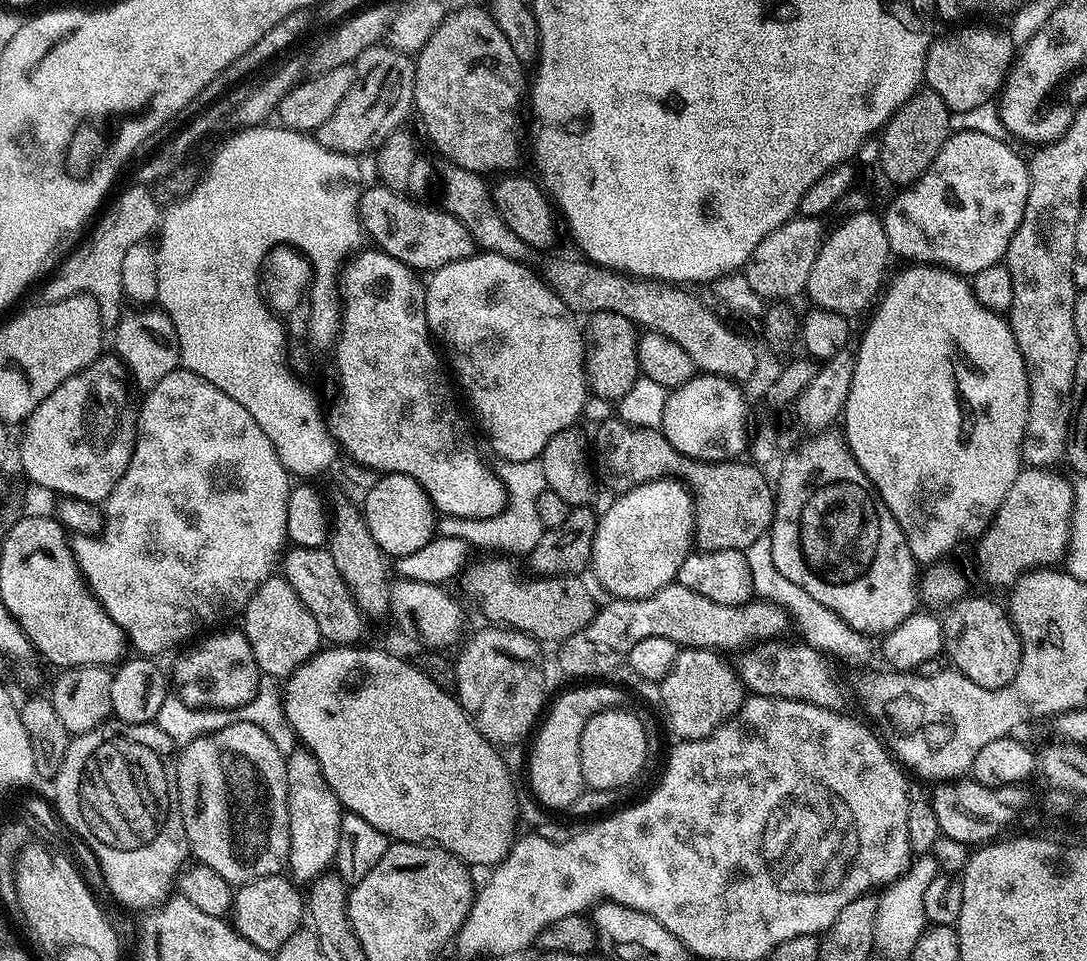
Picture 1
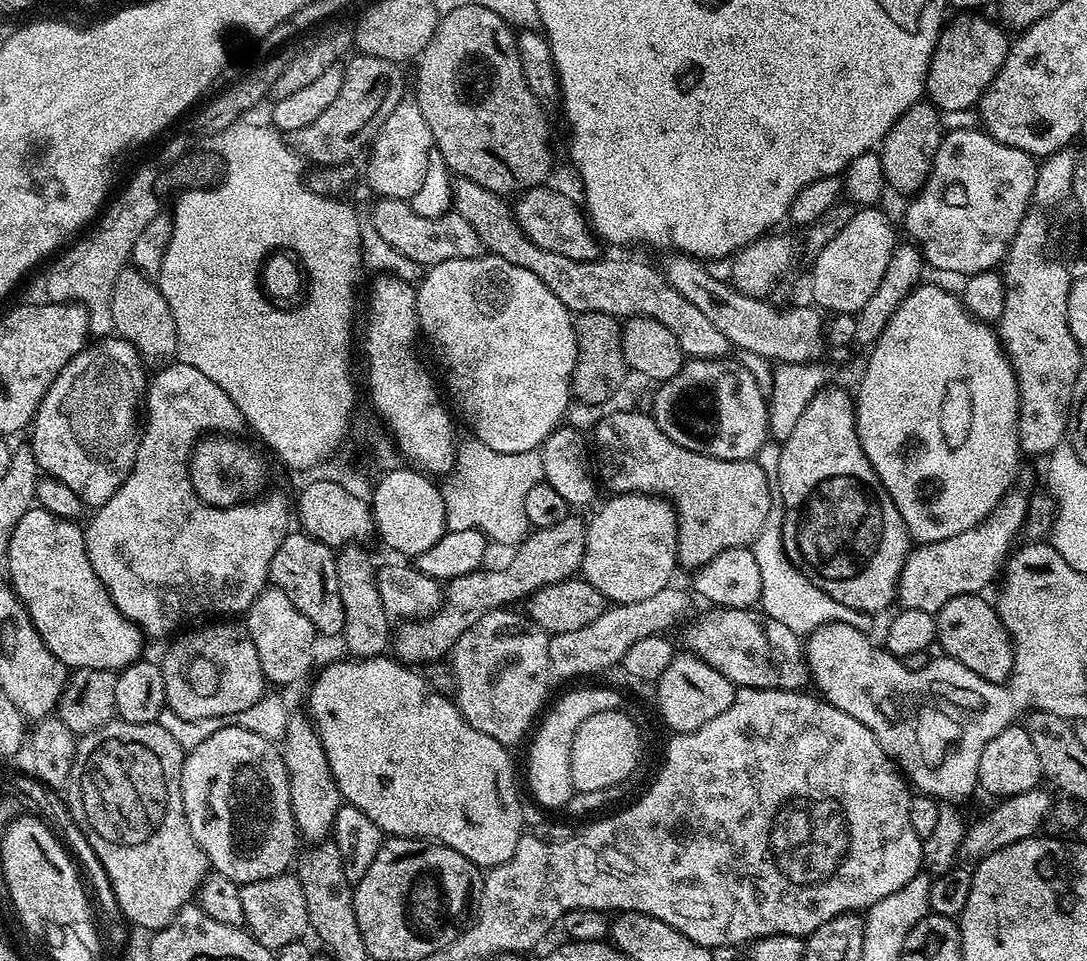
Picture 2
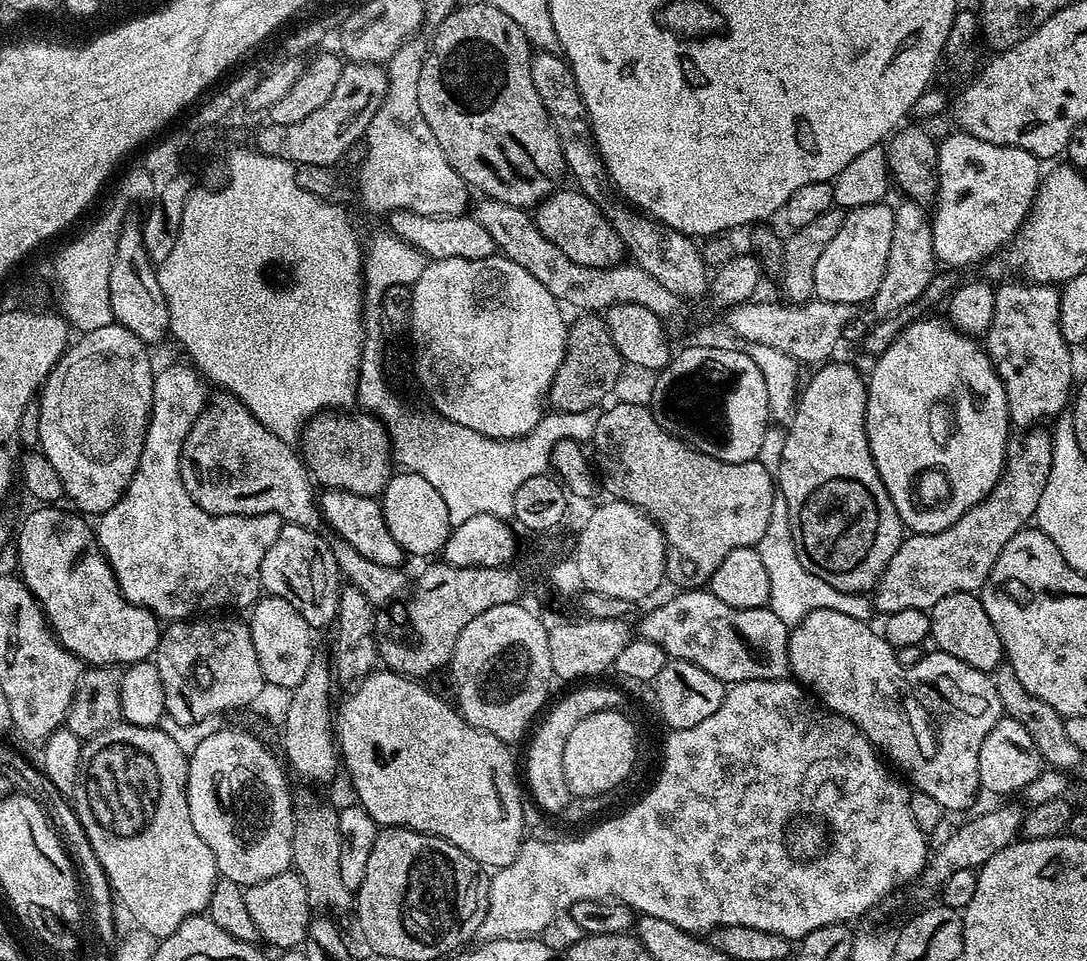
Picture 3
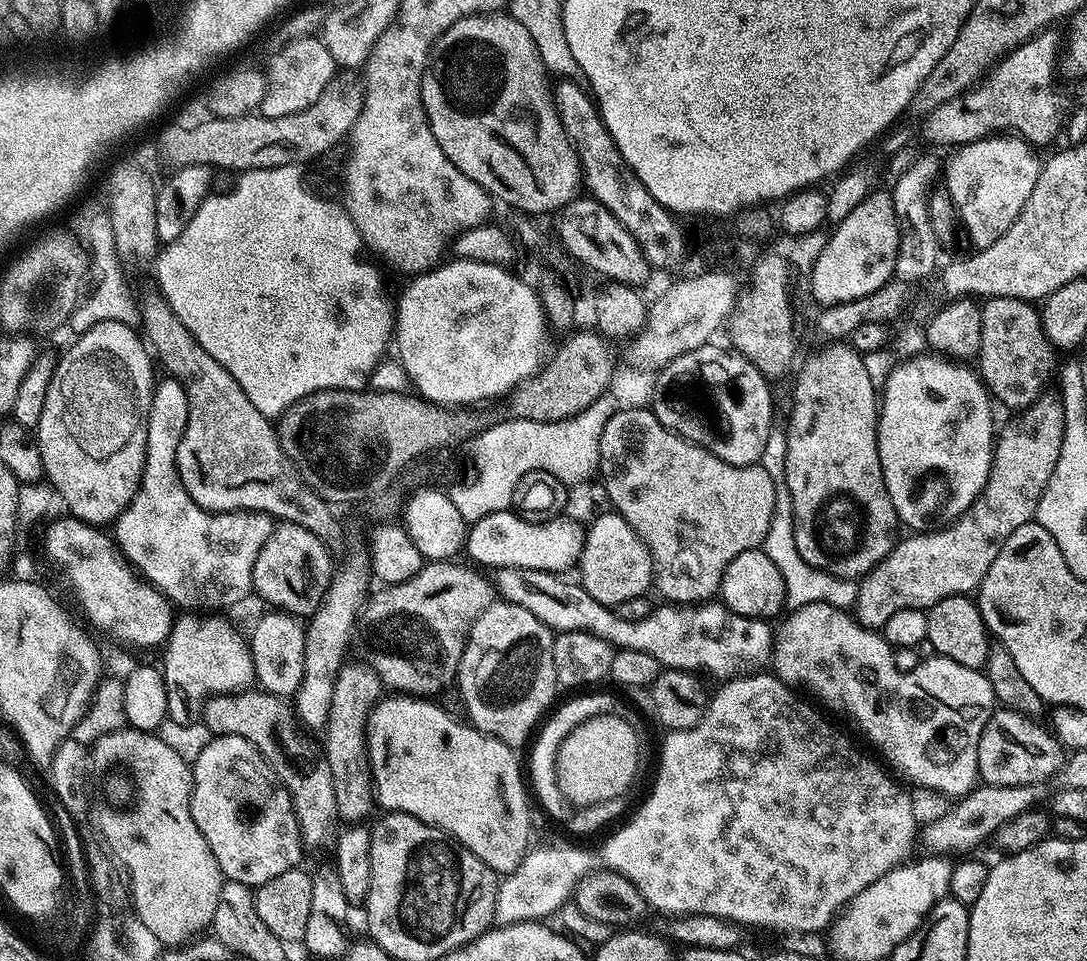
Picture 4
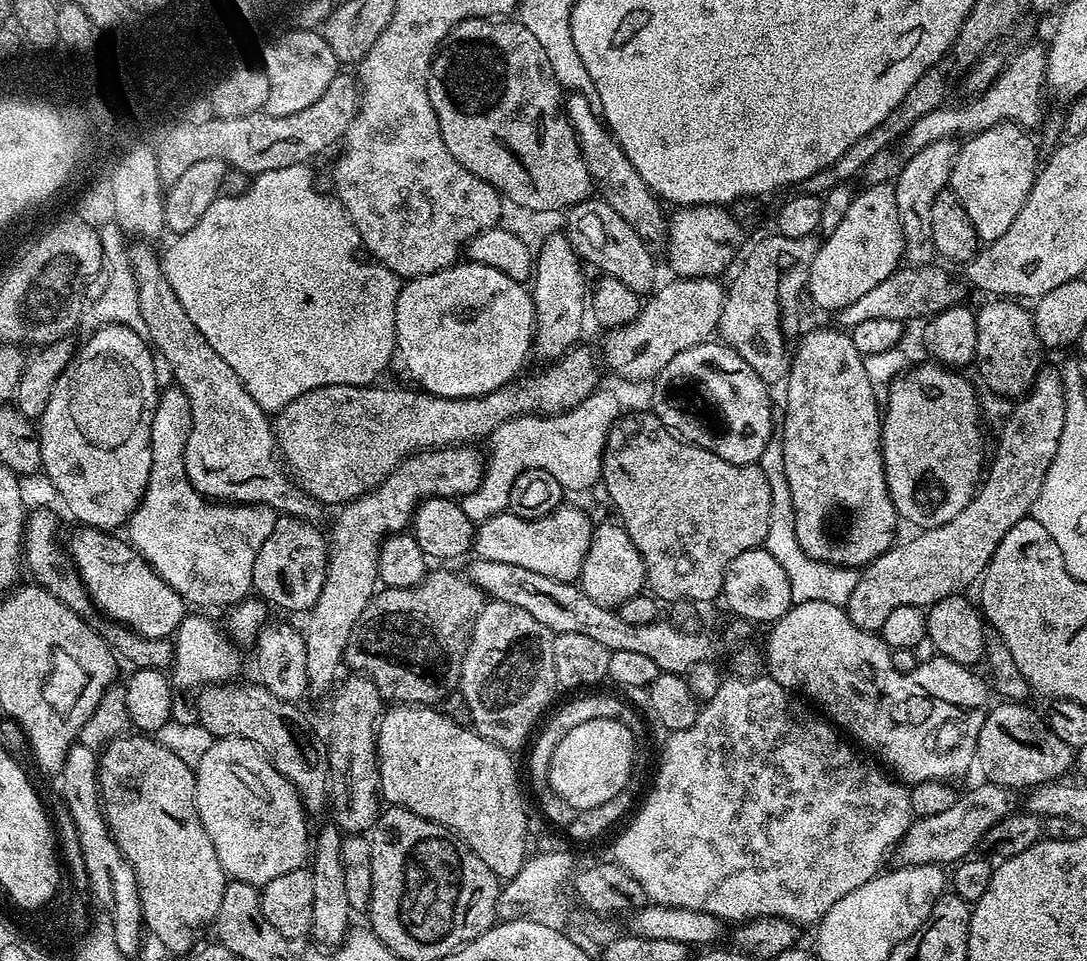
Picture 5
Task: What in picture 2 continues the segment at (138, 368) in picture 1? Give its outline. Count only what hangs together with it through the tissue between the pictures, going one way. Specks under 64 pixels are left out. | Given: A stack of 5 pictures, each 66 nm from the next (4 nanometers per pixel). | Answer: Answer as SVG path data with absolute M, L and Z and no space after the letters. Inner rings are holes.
M124 267L114 282L112 306L115 335L121 340L129 340L145 361L168 362L177 355L180 347L178 326L155 279L145 276L136 267Z

